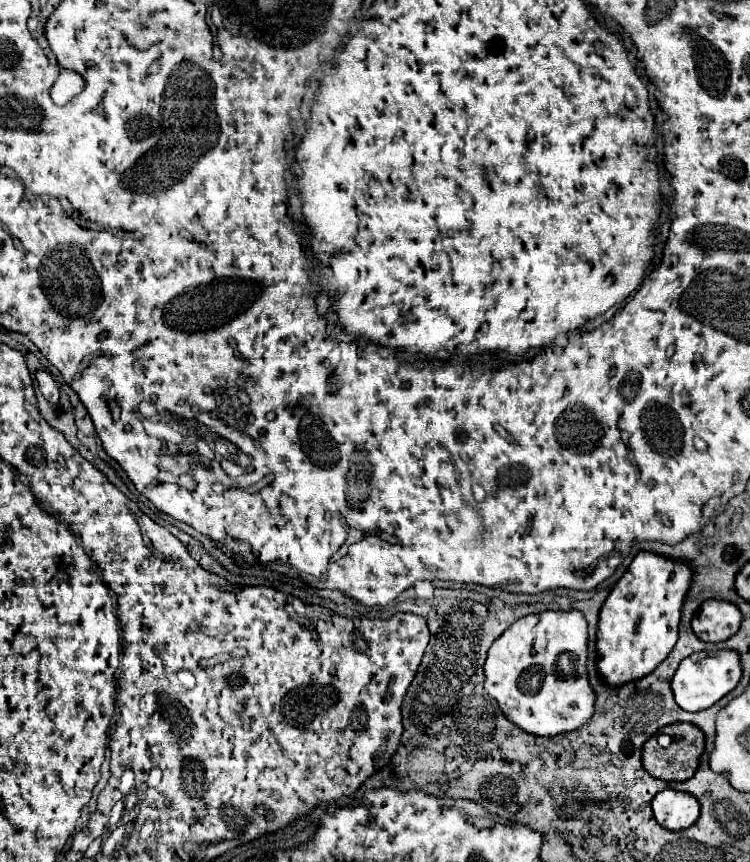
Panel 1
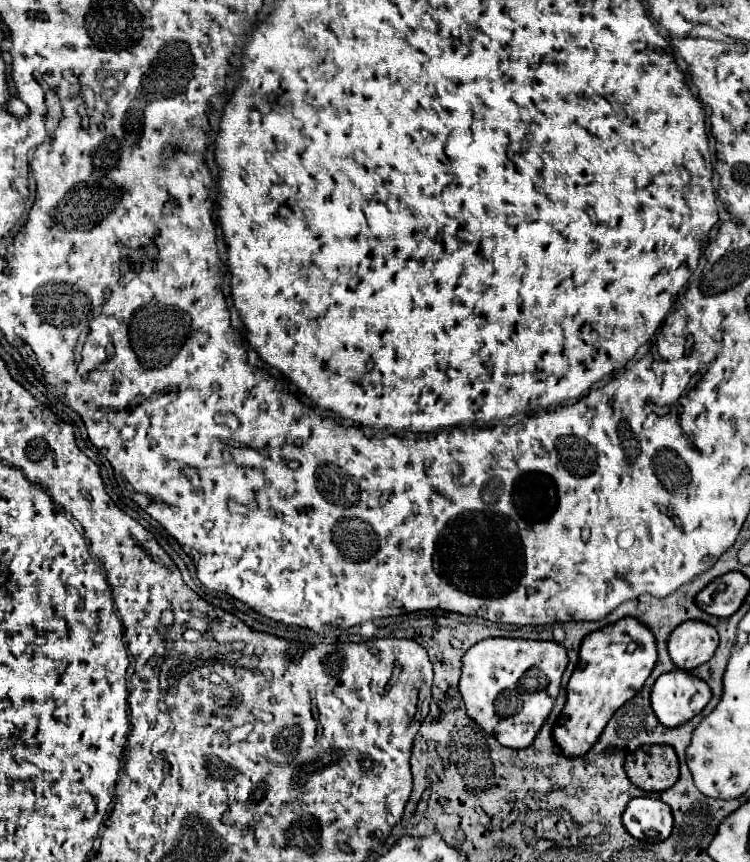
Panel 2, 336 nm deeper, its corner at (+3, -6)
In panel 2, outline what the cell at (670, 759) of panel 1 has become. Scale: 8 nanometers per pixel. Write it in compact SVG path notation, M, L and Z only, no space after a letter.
M641 746L625 758L627 778L645 792L671 788L679 778L677 754L671 746Z

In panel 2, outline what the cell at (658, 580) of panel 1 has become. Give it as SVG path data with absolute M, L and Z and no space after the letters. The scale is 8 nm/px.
M623 618L621 622L591 632L581 644L579 664L567 684L567 702L553 726L553 740L561 754L567 758L587 754L613 712L641 690L655 662L657 648L653 634L631 618Z

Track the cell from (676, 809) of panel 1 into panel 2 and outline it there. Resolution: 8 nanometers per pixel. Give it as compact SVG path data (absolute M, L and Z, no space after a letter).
M633 798L621 820L625 830L643 842L663 842L673 830L673 814L669 806L653 798Z

